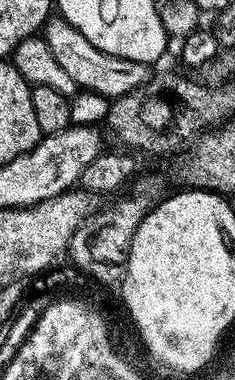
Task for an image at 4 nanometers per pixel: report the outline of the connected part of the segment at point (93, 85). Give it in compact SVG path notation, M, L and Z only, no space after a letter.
M59 17L49 18L42 28L42 37L46 45L50 45L50 53L58 60L58 66L69 75L70 81L74 81L77 88L94 95L103 95L111 101L138 89L141 83L149 78L149 68L138 61L130 61L122 57L114 57L110 53L102 53L78 29Z

